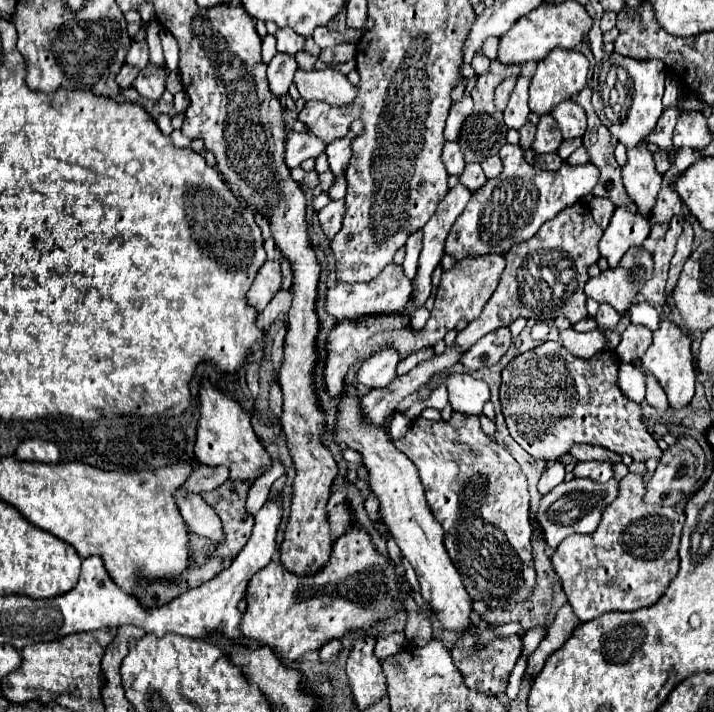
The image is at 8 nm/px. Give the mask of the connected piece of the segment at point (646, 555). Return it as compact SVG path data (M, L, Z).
M629 472L619 482L619 498L605 508L599 528L593 534L567 536L551 556L567 602L583 622L609 610L635 612L647 608L663 596L677 576L677 552L685 516L675 508L647 506L643 494L645 484L641 474Z

